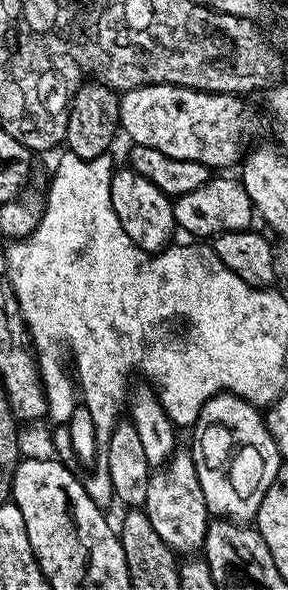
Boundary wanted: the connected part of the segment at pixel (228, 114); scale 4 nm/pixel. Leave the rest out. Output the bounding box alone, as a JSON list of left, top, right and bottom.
[120,86,253,168]

